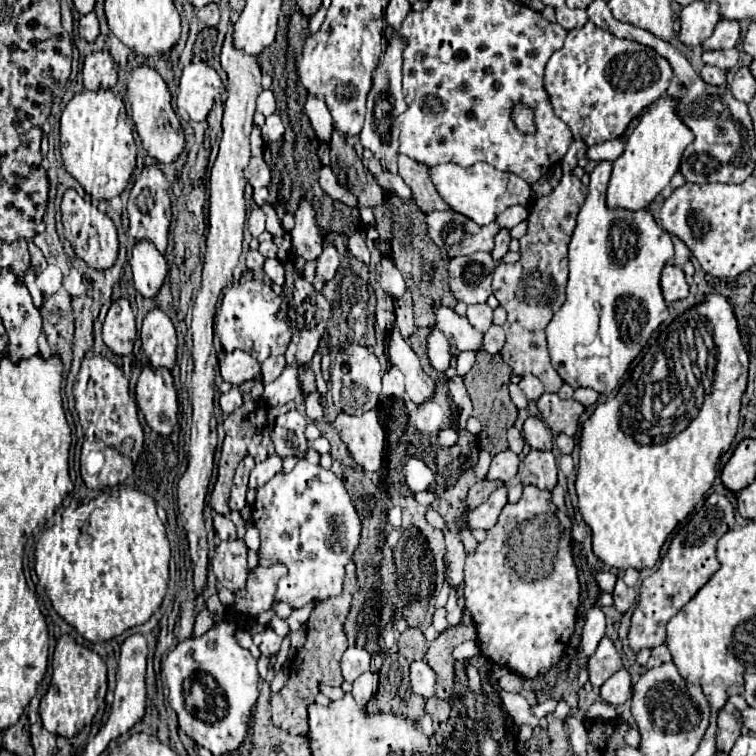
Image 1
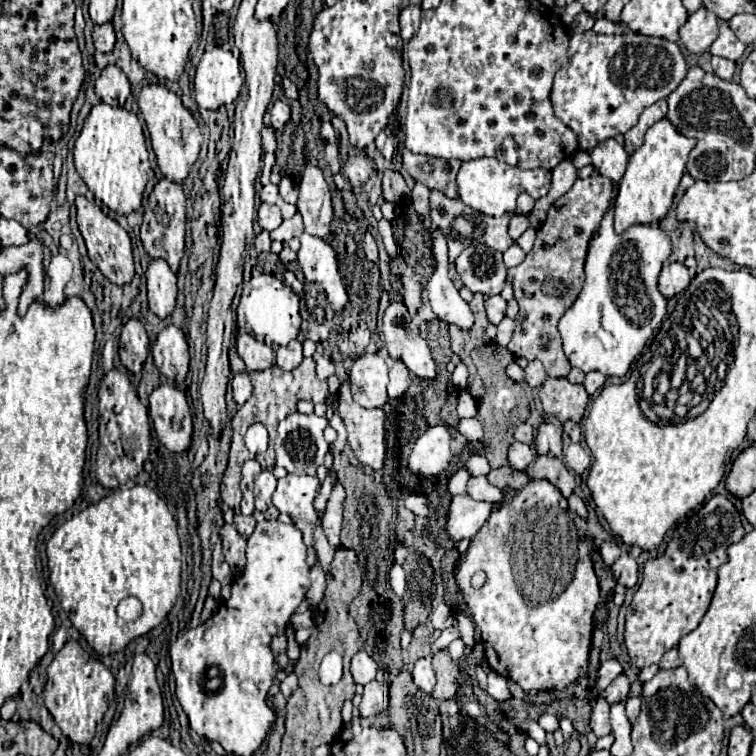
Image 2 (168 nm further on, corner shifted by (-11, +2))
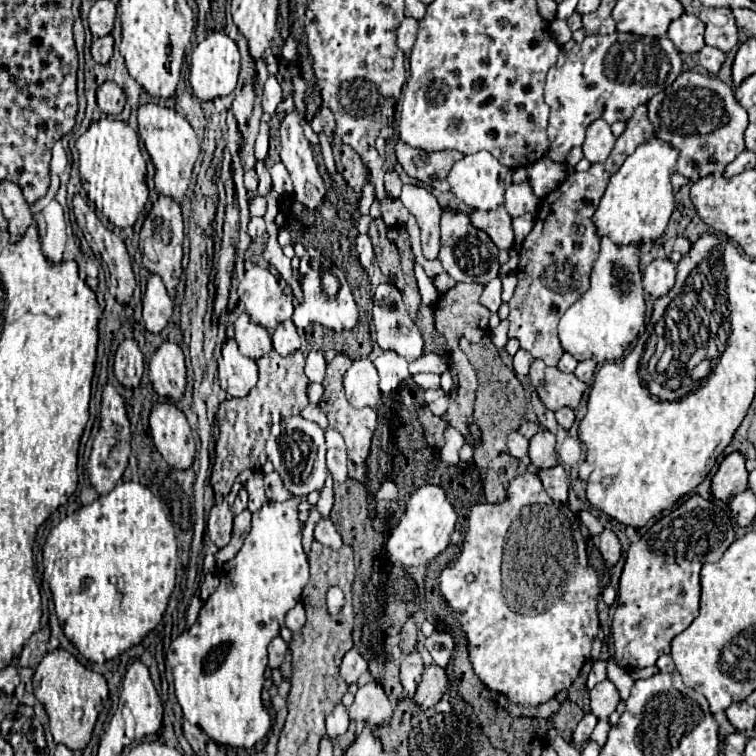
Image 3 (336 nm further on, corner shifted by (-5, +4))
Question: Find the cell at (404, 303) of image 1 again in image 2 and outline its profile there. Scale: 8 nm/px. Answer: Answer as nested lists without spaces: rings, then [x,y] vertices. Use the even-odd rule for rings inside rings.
[[[396,257],[390,262],[390,266],[390,282],[394,295],[404,301],[410,315],[416,315],[422,295],[422,285],[418,275],[408,267],[402,257]]]

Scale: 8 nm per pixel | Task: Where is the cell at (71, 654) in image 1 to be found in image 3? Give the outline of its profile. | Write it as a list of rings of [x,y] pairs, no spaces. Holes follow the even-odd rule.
[[[58,647],[40,661],[32,681],[34,695],[50,717],[50,731],[54,735],[54,741],[64,743],[72,751],[84,749],[92,737],[94,723],[102,709],[102,699],[108,697],[104,675],[84,667],[72,653]]]

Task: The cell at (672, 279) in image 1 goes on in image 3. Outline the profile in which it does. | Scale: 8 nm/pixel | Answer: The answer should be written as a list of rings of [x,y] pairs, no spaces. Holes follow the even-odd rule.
[[[656,259],[644,269],[644,289],[652,297],[666,295],[676,279],[676,263],[670,259]]]

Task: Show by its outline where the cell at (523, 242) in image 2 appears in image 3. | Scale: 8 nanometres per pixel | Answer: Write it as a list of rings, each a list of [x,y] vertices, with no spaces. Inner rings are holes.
[[[524,213],[522,217],[512,221],[512,227],[514,227],[514,241],[516,241],[516,245],[520,245],[524,241],[524,237],[530,233],[530,229],[534,227],[534,215]]]

